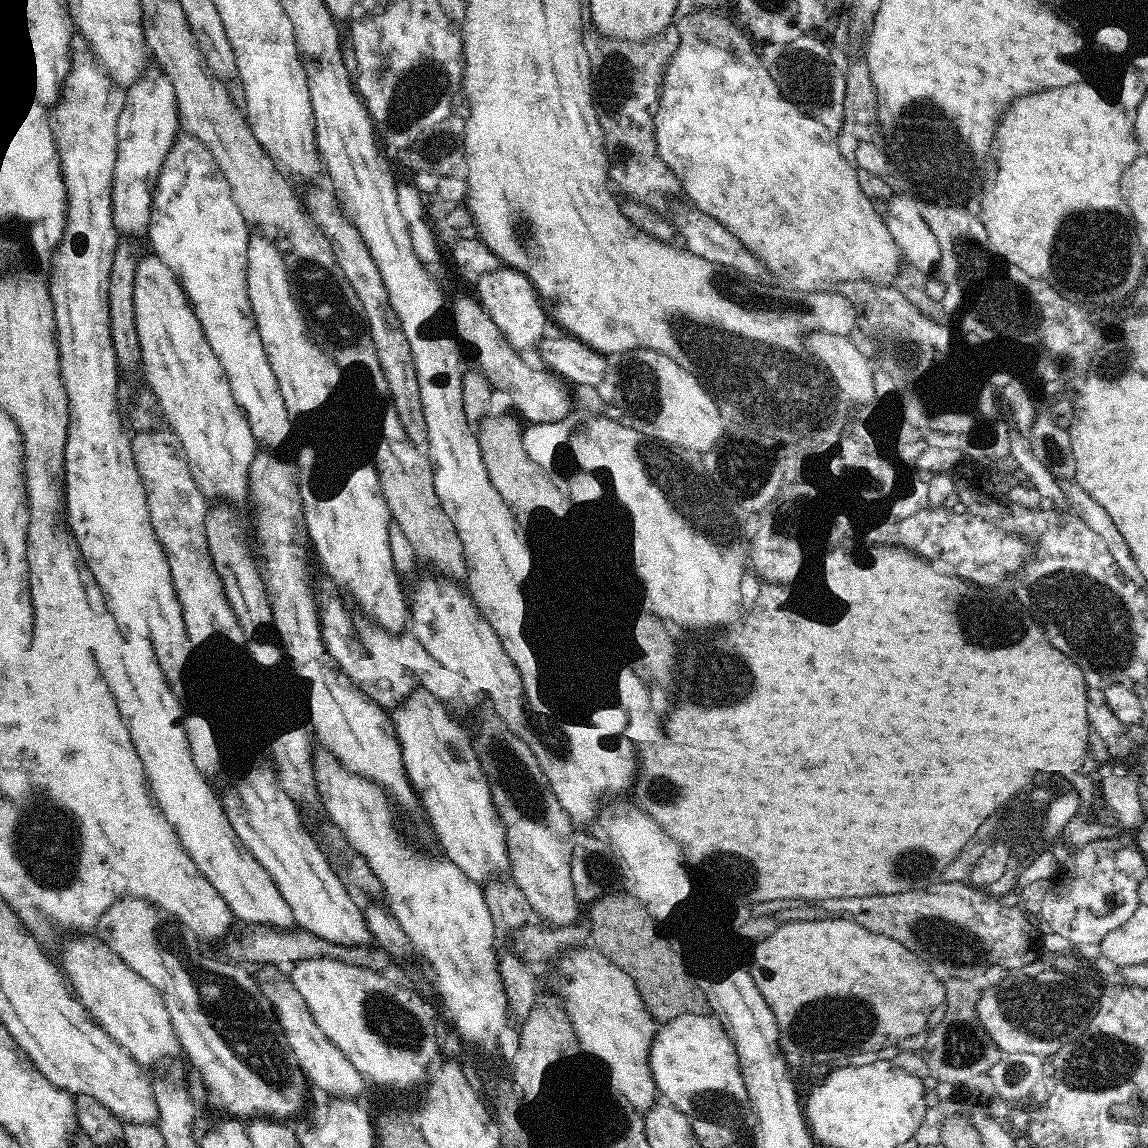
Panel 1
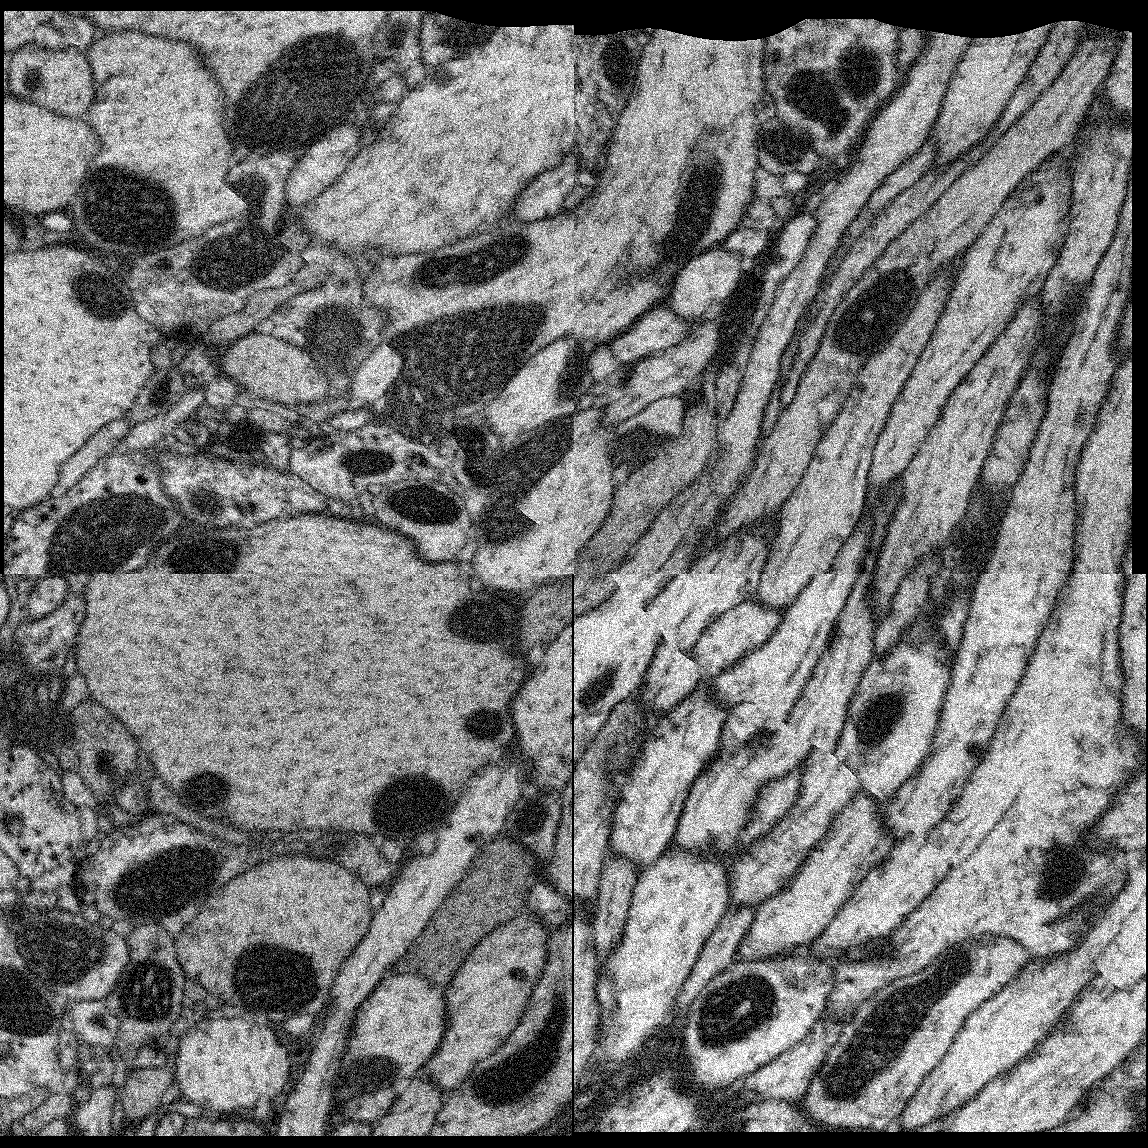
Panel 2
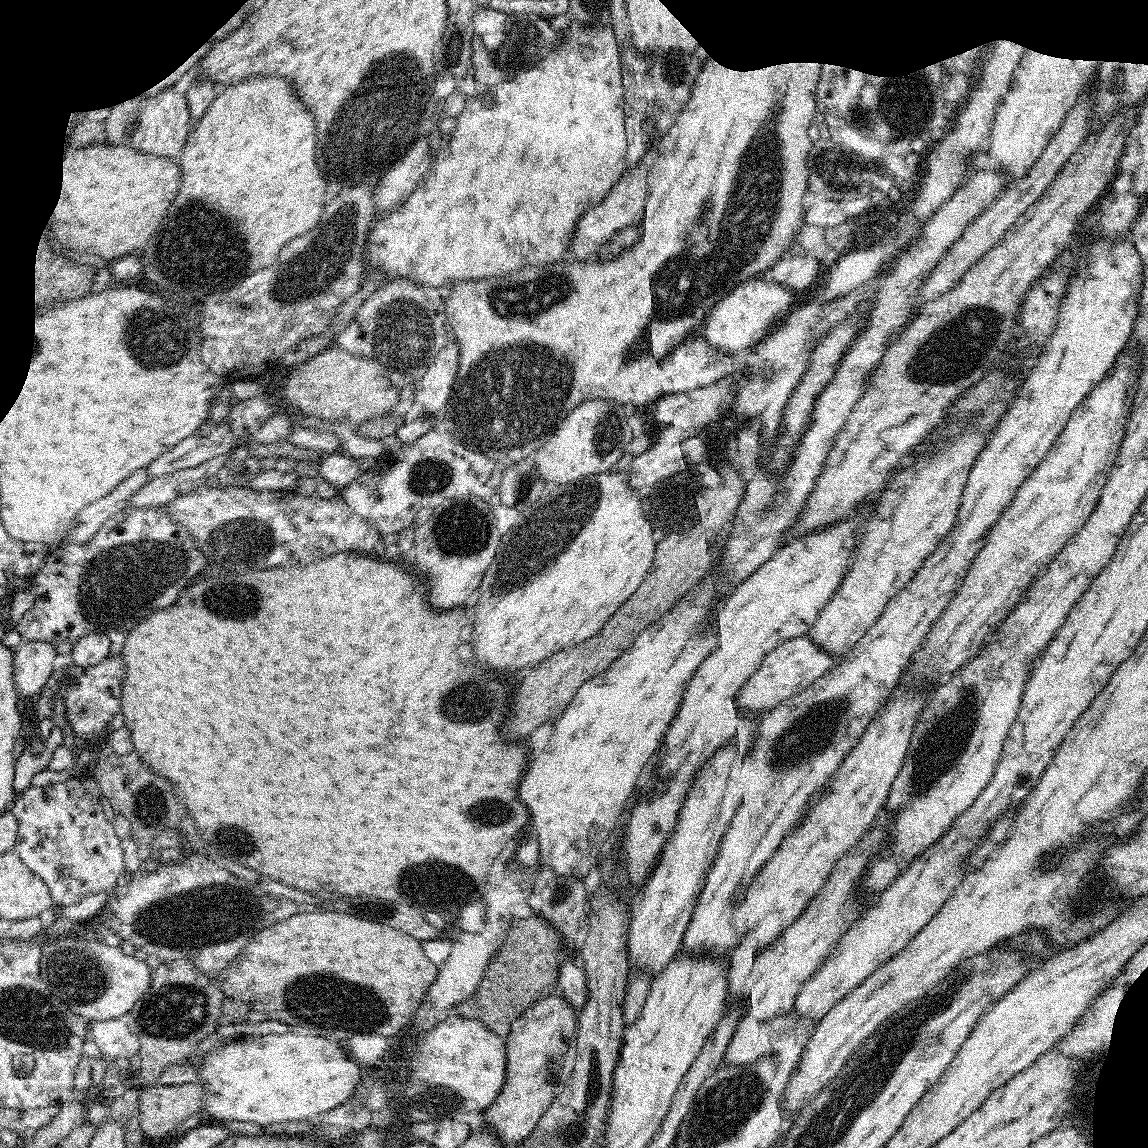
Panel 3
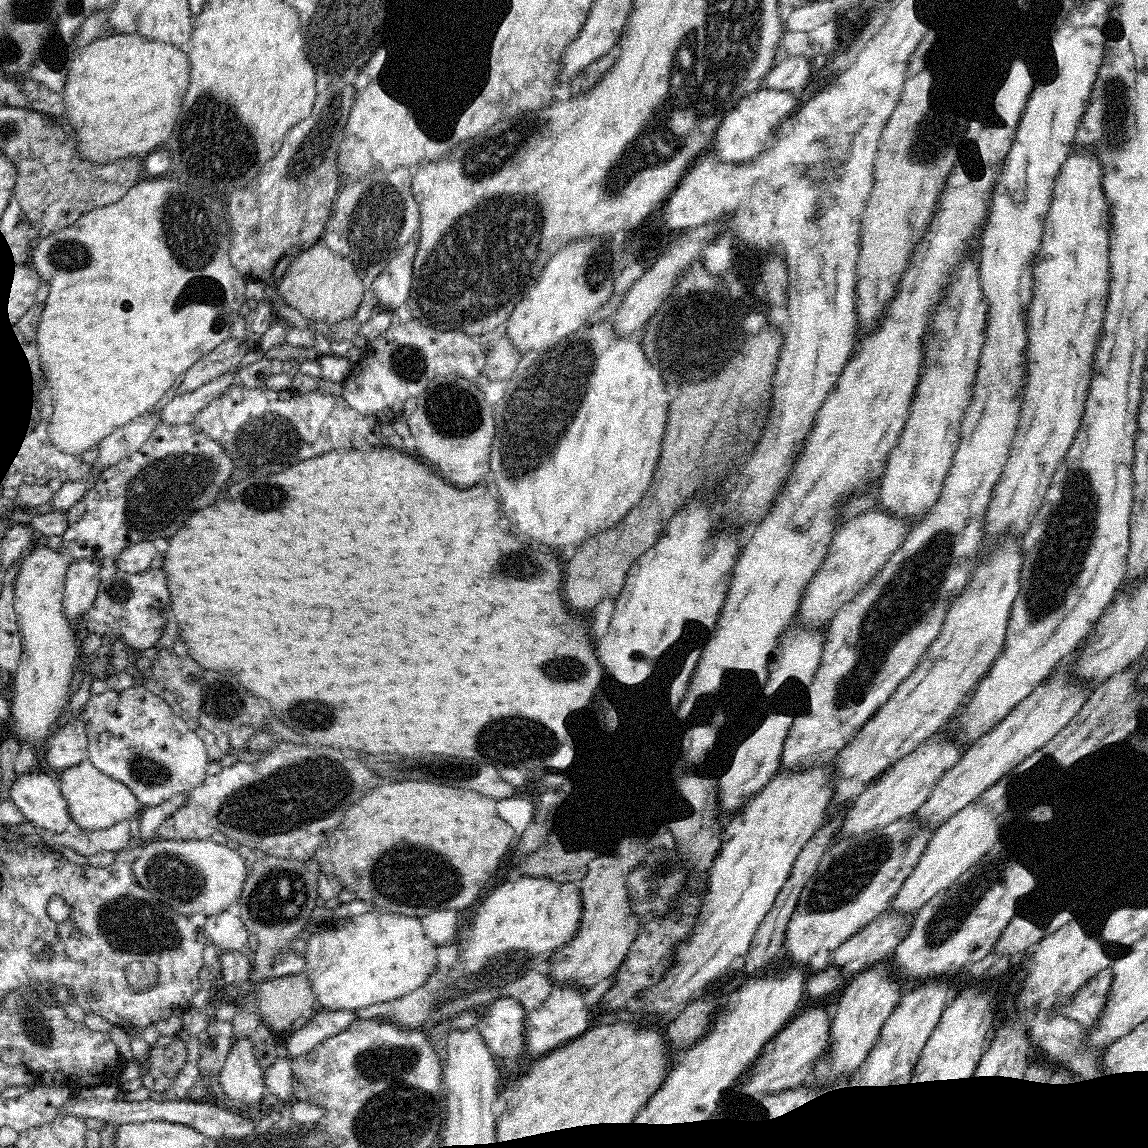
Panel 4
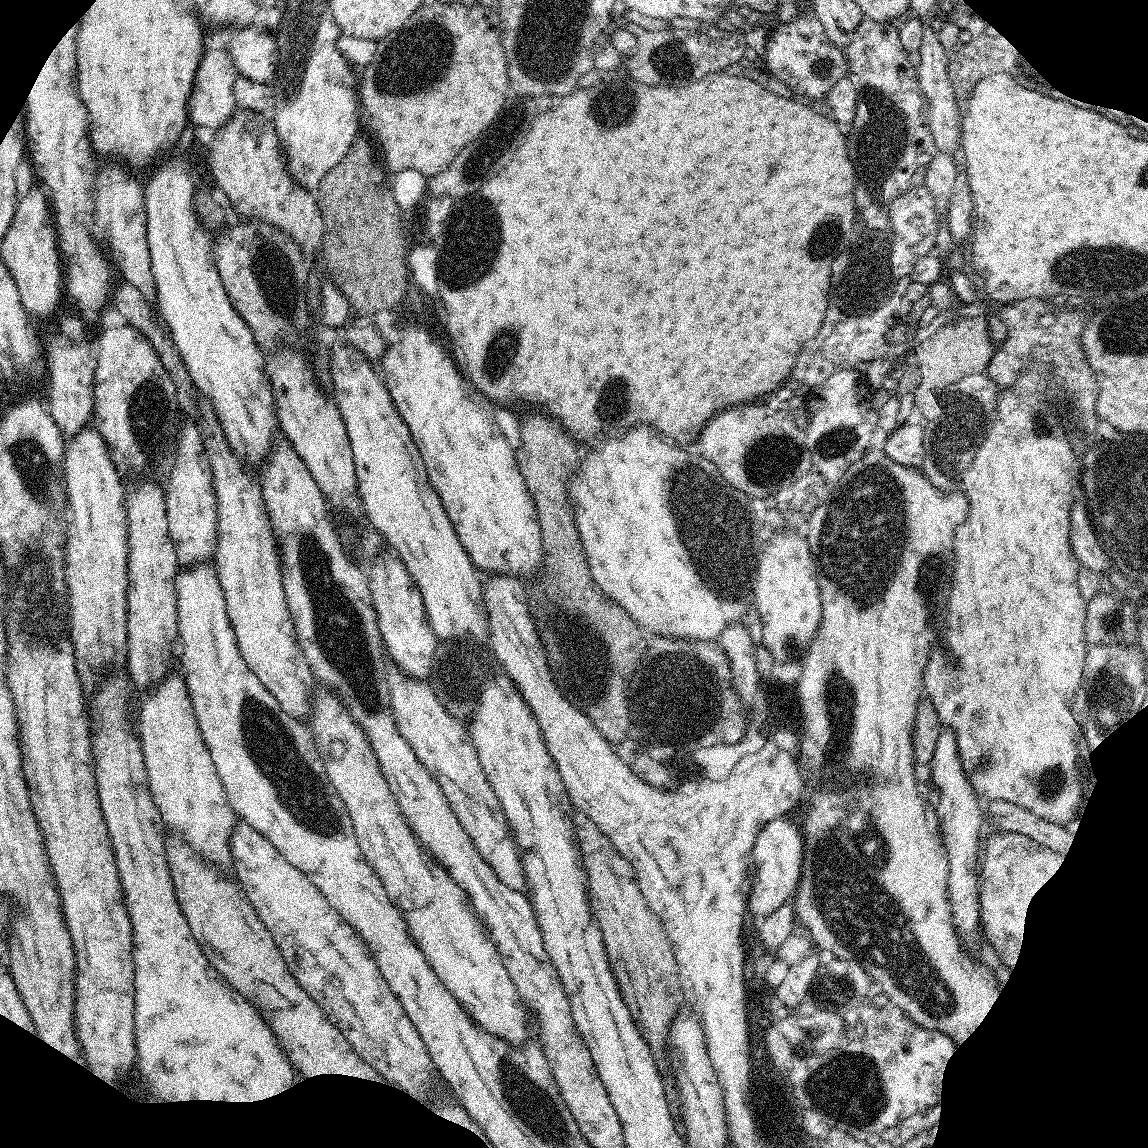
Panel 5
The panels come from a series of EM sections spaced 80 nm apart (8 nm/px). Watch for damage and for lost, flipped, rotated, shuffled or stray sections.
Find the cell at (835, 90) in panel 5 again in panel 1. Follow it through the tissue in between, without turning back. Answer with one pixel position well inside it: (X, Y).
(1122, 702)

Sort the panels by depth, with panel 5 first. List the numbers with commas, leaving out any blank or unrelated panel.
5, 4, 3, 2, 1

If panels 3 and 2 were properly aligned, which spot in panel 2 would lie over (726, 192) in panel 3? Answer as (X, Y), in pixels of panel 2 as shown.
(675, 174)

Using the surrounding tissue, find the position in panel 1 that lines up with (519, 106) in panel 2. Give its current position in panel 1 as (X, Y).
(737, 153)

